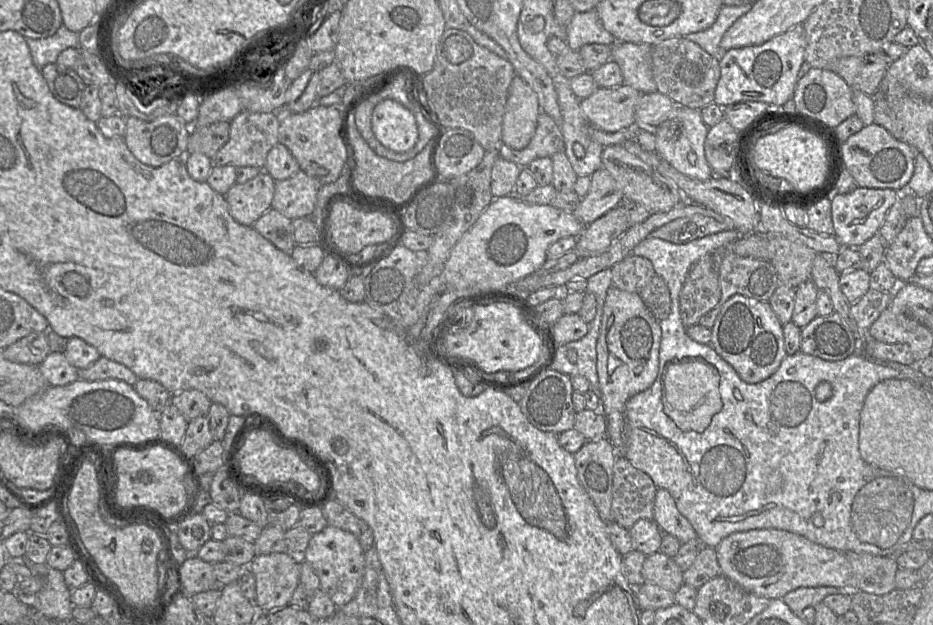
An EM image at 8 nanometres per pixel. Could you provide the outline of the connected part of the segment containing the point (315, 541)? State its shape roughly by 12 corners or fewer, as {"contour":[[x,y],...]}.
{"contour":[[327,525],[304,561],[337,608],[354,598],[365,551]]}

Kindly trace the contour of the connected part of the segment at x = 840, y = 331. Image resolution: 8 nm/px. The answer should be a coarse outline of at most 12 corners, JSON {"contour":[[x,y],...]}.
{"contour":[[837,313],[801,329],[800,351],[839,361],[857,339]]}

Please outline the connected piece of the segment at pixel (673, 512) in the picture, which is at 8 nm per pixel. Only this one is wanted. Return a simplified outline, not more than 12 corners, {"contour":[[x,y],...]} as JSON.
{"contour":[[671,494],[655,496],[654,521],[682,544],[697,539]]}

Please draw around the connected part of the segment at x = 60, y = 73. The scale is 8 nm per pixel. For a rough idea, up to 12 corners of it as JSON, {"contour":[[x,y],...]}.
{"contour":[[72,68],[41,73],[55,99],[80,107],[86,85]]}

